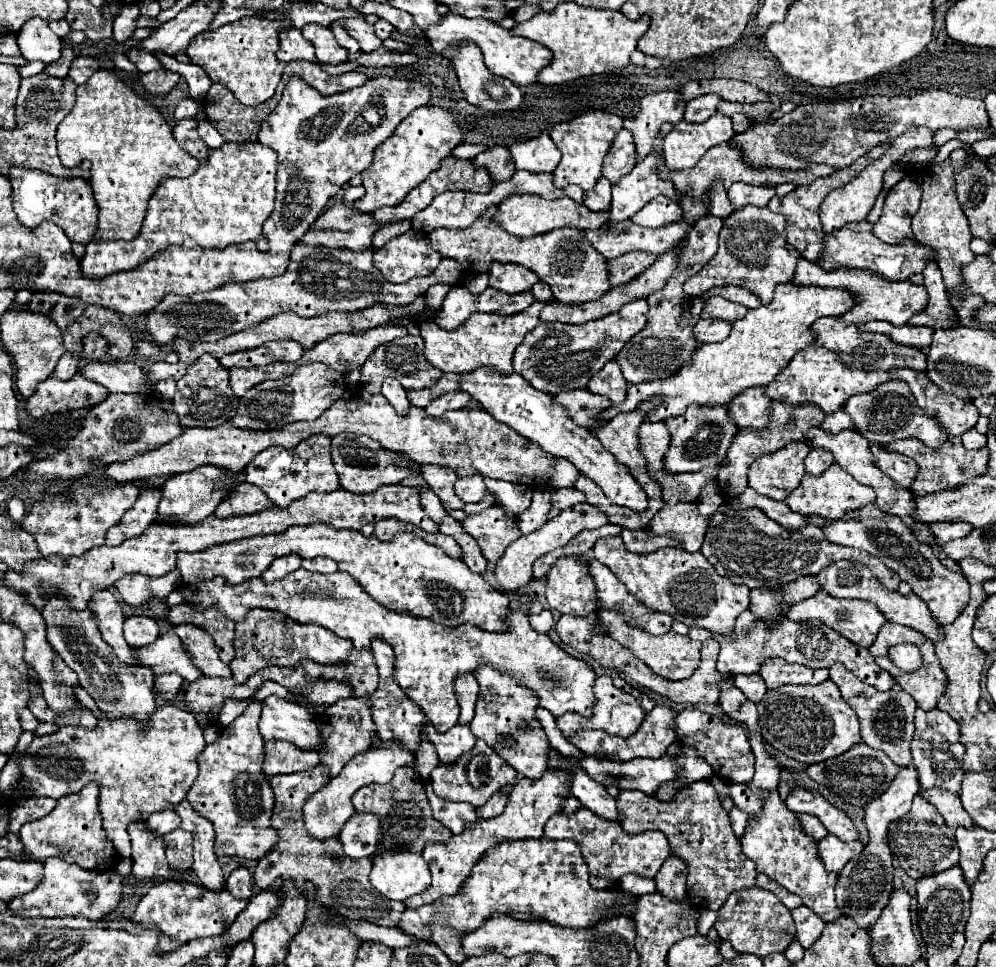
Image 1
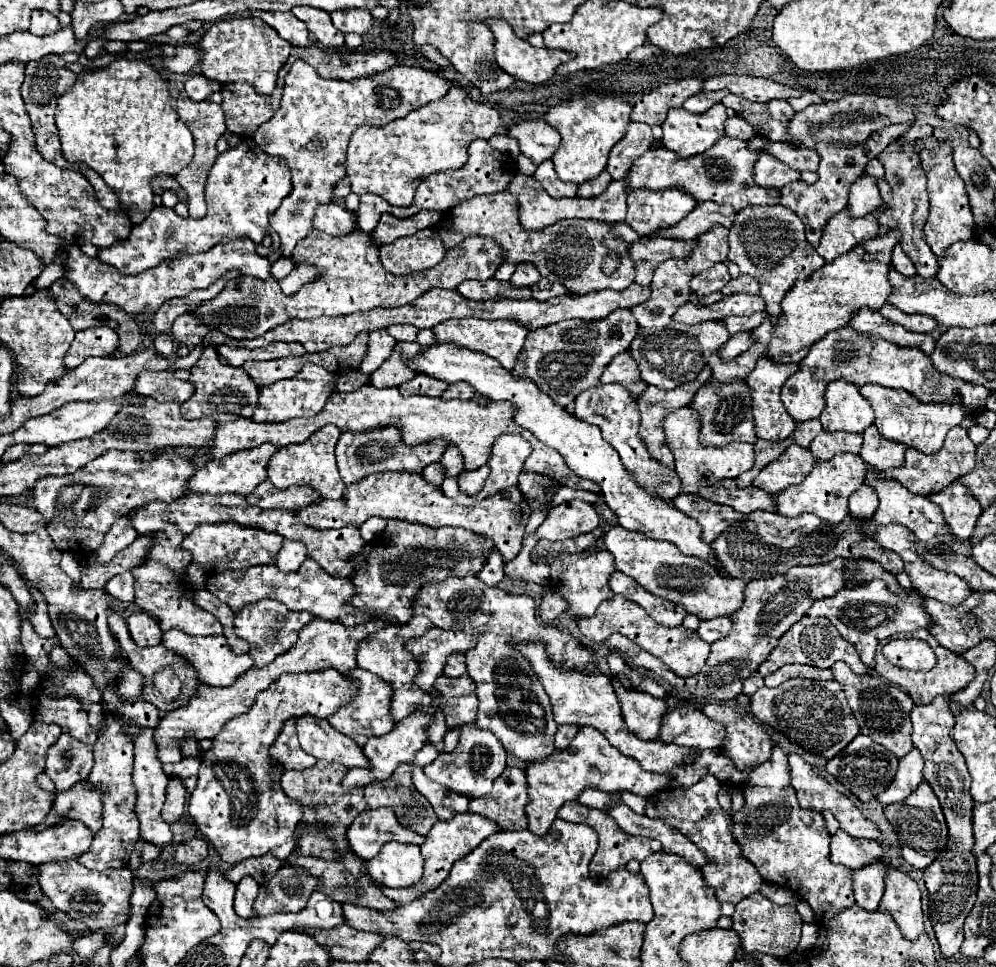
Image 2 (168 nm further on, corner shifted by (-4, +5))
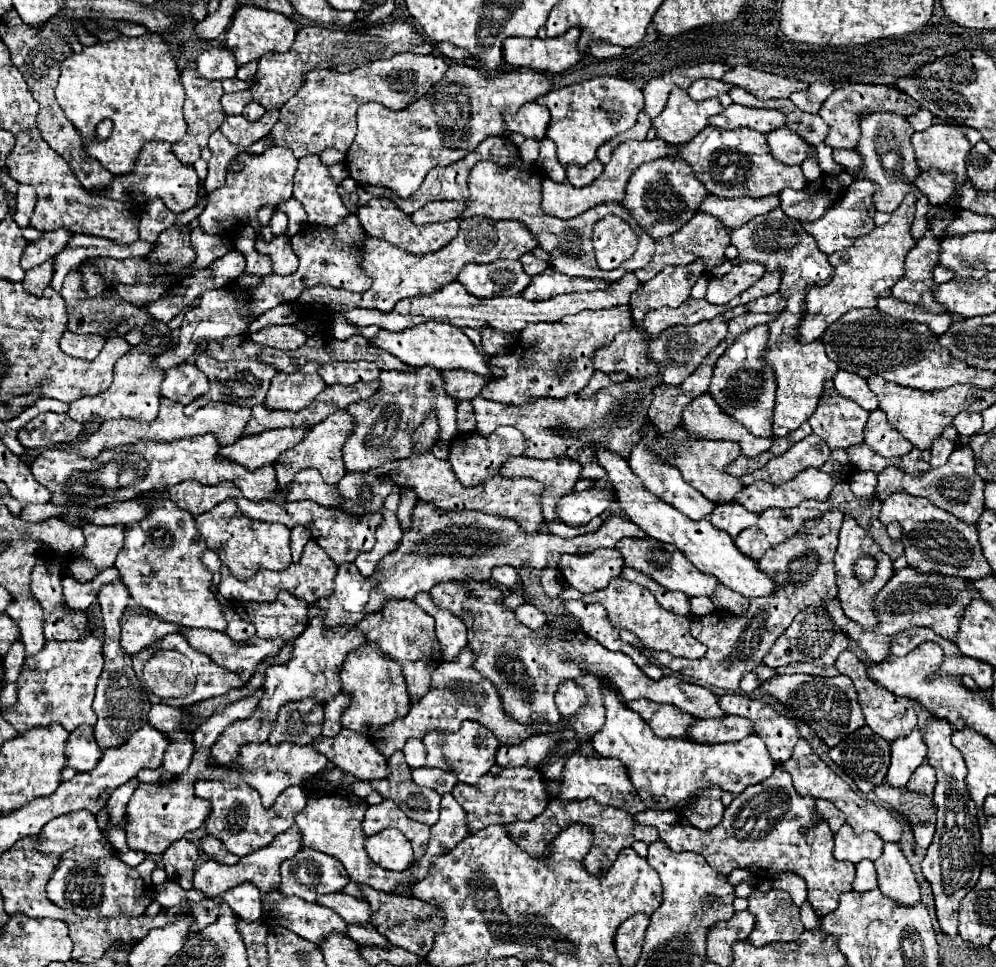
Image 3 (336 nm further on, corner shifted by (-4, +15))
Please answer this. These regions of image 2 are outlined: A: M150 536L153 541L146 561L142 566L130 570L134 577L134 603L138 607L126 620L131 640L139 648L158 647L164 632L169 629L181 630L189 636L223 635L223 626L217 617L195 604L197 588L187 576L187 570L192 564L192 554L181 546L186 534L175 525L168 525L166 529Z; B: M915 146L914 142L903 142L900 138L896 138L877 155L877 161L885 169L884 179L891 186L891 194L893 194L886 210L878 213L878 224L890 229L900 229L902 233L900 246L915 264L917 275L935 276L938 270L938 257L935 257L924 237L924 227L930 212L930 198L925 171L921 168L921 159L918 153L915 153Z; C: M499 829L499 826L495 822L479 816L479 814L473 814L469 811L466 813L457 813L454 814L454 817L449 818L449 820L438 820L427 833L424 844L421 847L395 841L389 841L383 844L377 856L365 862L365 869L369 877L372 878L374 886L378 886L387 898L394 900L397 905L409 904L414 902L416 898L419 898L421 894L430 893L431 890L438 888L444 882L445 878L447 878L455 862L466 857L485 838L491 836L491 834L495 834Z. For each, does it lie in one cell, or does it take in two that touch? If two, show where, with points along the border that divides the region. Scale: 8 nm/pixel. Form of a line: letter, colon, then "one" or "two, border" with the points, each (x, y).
A: two, border (138, 610), (148, 613), (163, 633)
B: one
C: two, border (420, 847), (423, 872), (417, 883), (404, 887), (389, 887), (372, 881)

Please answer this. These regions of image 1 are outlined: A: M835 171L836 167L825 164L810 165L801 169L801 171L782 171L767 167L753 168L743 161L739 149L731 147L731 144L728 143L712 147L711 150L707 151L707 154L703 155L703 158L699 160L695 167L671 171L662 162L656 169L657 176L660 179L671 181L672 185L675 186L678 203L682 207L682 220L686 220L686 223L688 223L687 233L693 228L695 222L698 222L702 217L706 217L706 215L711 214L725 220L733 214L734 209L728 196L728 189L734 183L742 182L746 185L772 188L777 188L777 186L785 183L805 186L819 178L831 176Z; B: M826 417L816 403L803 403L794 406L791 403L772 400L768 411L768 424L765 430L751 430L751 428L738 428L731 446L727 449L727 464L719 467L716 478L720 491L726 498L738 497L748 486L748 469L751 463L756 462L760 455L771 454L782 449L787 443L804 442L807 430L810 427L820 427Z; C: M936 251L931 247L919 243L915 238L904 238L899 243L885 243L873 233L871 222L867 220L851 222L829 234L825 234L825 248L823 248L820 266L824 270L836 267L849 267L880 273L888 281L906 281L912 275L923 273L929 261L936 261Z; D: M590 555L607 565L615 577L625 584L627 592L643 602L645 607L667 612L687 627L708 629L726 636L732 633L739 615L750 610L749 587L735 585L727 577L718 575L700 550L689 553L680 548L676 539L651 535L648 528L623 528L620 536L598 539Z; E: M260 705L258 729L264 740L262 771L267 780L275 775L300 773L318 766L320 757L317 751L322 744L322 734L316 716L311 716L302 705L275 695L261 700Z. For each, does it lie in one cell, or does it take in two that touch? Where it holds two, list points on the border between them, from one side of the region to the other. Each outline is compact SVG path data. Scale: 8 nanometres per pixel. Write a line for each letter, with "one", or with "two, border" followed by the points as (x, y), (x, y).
A: two, border (727, 190), (720, 183), (716, 183), (710, 189), (708, 207), (710, 213)
B: one
C: one
D: two, border (620, 536), (622, 544), (638, 554), (646, 554), (663, 546), (679, 548)
E: two, border (264, 742), (270, 739), (287, 740), (293, 742), (301, 749), (314, 749), (316, 751)

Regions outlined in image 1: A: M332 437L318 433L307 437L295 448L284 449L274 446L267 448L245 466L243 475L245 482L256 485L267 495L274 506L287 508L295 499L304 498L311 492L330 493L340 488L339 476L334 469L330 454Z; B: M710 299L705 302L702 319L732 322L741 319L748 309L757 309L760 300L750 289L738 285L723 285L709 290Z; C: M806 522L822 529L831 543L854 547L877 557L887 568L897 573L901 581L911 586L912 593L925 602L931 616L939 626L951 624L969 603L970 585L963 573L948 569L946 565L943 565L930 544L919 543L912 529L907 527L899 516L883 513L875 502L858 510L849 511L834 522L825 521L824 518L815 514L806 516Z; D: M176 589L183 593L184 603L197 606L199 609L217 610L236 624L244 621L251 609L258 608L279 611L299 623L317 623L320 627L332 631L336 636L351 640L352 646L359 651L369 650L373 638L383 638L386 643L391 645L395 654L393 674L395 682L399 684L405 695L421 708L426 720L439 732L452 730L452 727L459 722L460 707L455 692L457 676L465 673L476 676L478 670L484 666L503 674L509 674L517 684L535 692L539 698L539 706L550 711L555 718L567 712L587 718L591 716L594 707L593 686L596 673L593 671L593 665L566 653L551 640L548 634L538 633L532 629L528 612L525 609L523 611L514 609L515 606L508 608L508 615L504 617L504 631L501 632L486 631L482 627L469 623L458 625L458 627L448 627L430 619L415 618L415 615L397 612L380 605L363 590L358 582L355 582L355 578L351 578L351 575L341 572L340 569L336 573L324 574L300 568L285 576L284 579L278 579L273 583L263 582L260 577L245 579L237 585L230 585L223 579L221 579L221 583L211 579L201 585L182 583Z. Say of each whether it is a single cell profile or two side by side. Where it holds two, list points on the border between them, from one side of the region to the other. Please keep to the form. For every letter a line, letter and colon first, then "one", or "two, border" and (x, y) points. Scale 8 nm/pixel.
A: one
B: two, border (710, 297), (713, 295), (722, 296), (727, 300), (739, 302), (748, 308)
C: one
D: one

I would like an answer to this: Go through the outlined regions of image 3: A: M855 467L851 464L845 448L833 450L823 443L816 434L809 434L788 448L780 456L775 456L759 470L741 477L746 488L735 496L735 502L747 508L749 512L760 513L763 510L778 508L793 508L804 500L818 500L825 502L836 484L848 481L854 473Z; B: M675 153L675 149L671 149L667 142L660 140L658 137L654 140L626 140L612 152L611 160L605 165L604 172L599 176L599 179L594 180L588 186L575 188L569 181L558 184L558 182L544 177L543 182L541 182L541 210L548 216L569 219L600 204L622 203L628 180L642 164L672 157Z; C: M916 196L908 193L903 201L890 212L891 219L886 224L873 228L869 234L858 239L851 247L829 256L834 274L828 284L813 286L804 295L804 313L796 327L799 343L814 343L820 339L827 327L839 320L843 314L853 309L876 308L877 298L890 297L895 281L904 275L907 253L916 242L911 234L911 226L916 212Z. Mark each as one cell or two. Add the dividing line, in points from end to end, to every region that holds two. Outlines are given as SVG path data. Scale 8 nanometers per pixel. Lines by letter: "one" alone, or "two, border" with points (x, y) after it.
A: two, border (832, 450), (821, 466), (807, 467), (785, 483), (774, 484), (758, 480), (746, 485)
B: one
C: one

